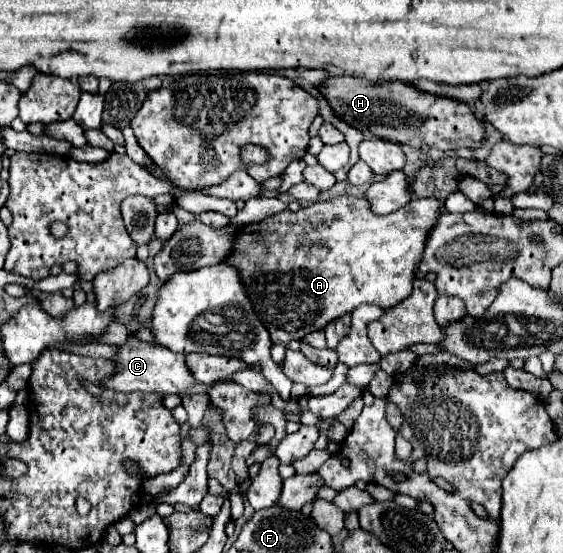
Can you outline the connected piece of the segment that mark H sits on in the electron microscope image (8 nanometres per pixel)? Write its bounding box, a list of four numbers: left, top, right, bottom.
[320,77,484,151]

